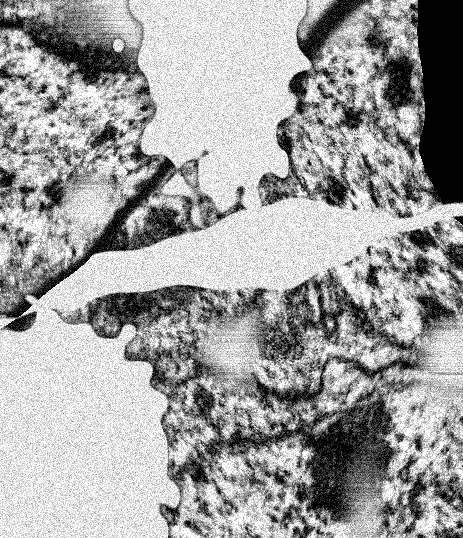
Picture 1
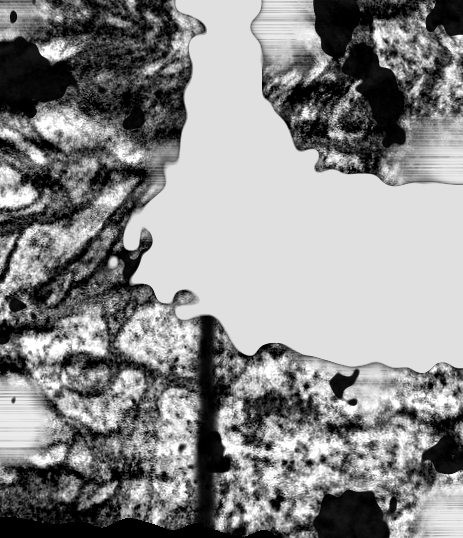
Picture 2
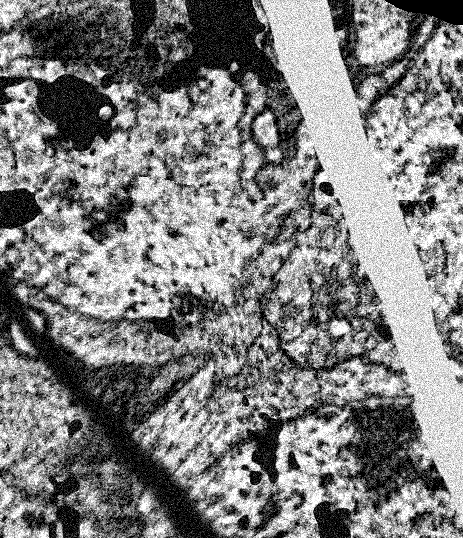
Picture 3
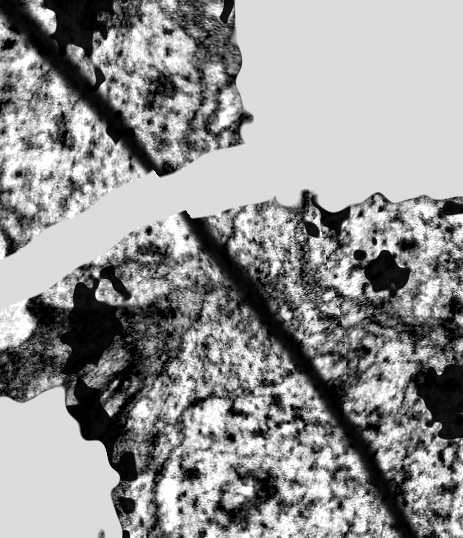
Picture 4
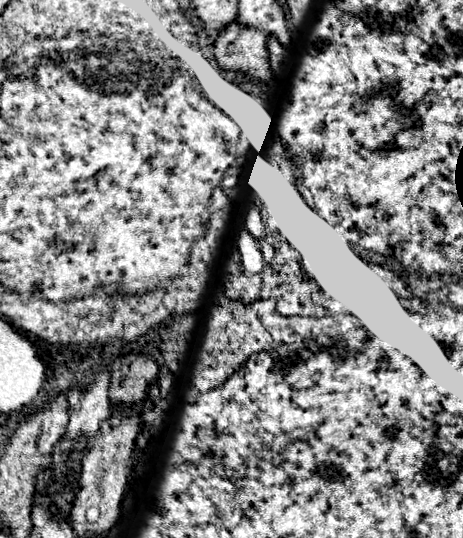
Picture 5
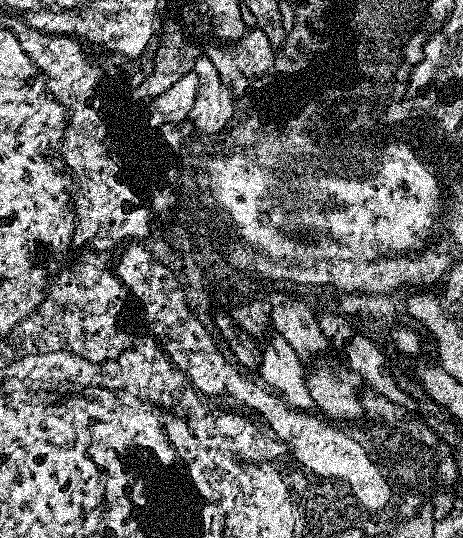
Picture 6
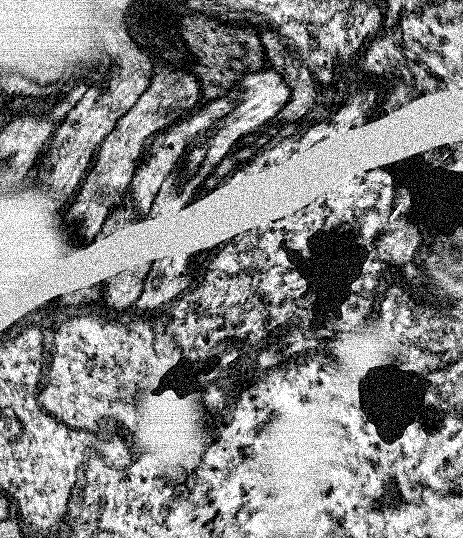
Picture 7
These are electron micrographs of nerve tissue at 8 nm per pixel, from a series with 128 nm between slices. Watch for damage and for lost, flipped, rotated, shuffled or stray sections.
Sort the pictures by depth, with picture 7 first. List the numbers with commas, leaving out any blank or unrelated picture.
7, 2, 6, 5, 4, 3, 1

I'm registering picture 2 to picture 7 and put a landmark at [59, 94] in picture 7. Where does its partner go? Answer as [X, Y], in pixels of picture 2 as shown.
[158, 69]

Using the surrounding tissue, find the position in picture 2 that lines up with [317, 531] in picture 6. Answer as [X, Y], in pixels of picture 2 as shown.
[123, 437]

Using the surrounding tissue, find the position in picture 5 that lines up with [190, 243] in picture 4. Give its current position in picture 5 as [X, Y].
[174, 285]

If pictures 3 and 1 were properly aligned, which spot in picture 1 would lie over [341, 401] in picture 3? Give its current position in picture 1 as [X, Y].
[319, 413]

